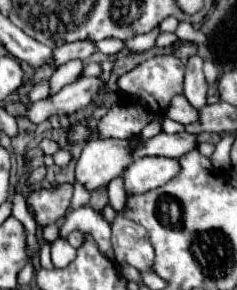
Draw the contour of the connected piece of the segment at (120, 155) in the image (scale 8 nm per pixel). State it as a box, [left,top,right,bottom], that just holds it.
[75,138,131,190]

